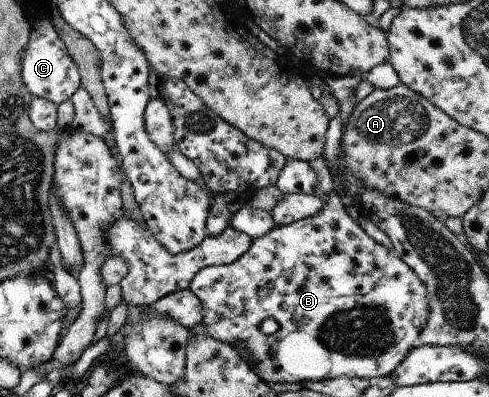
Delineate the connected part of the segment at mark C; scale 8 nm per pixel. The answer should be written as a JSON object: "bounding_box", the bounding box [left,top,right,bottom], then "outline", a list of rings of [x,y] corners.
{"bounding_box":[23,16,80,105],"outline":[[[37,16],[32,25],[31,44],[27,44],[27,52],[23,52],[23,82],[34,97],[45,98],[59,105],[69,100],[80,87],[79,68],[50,20]]]}

